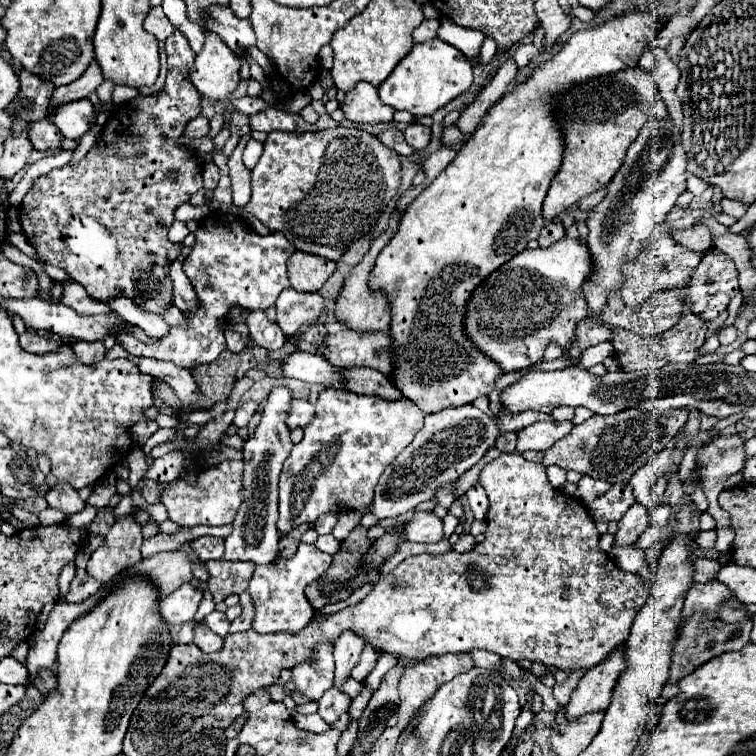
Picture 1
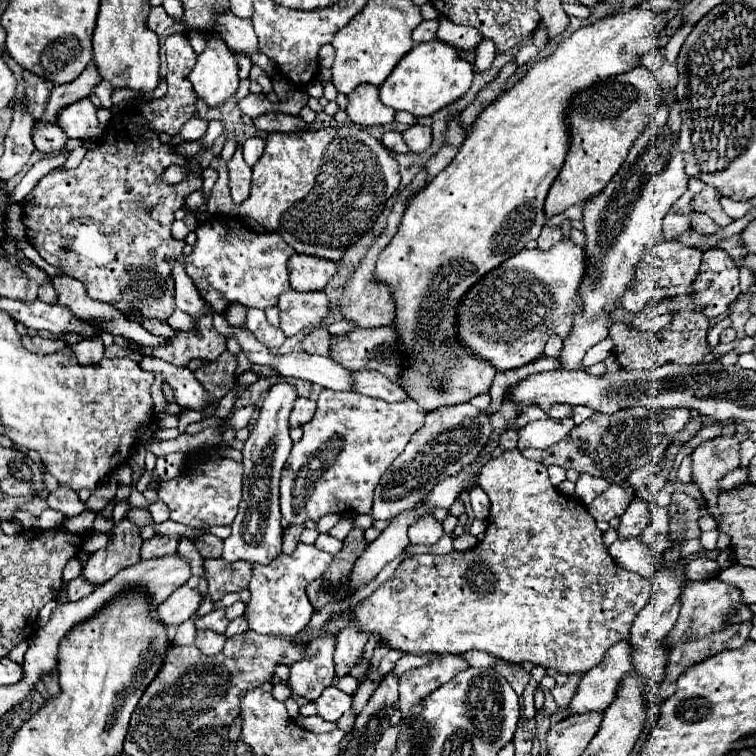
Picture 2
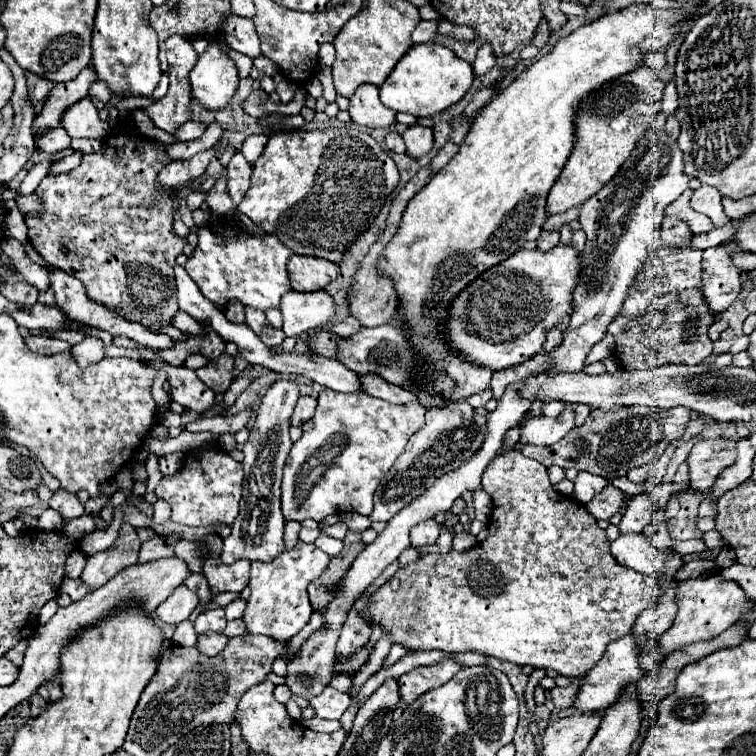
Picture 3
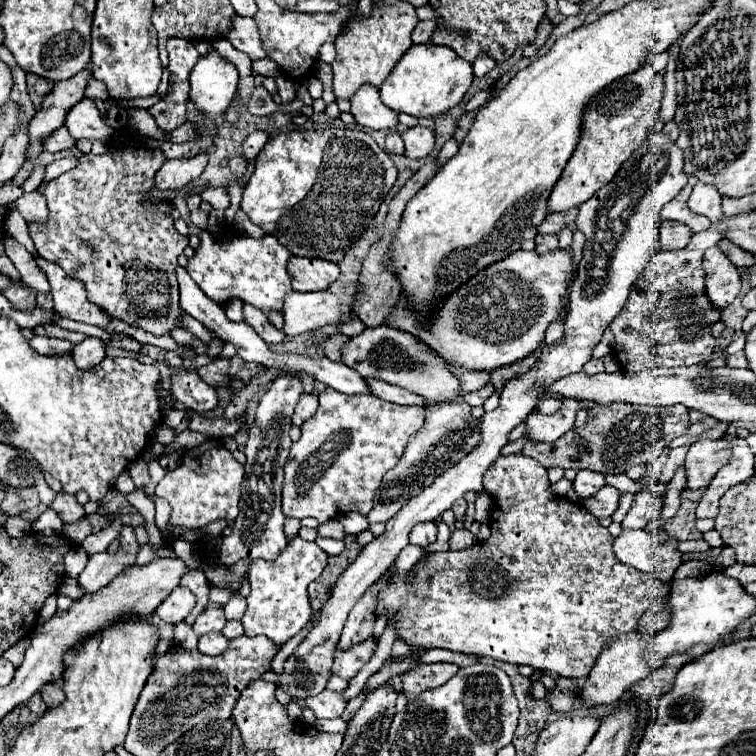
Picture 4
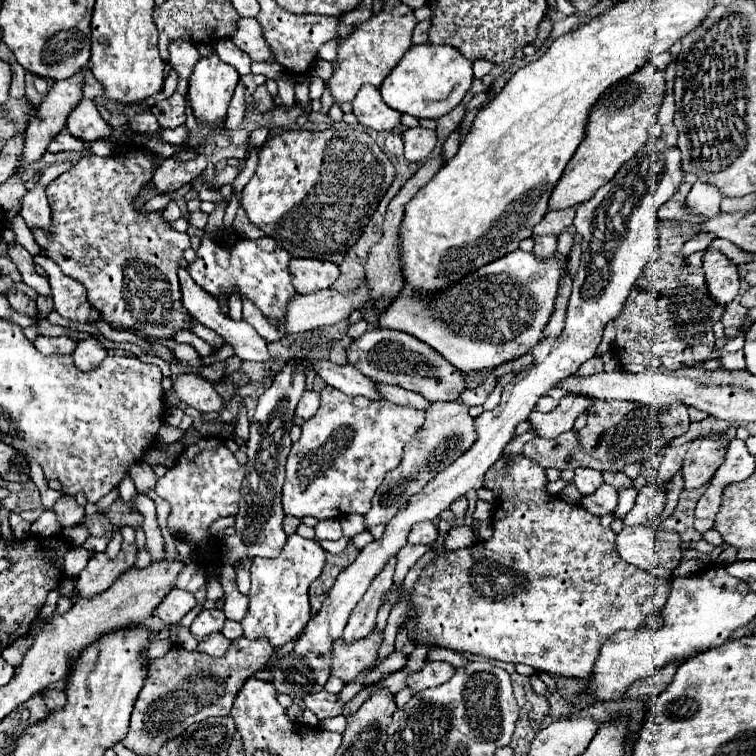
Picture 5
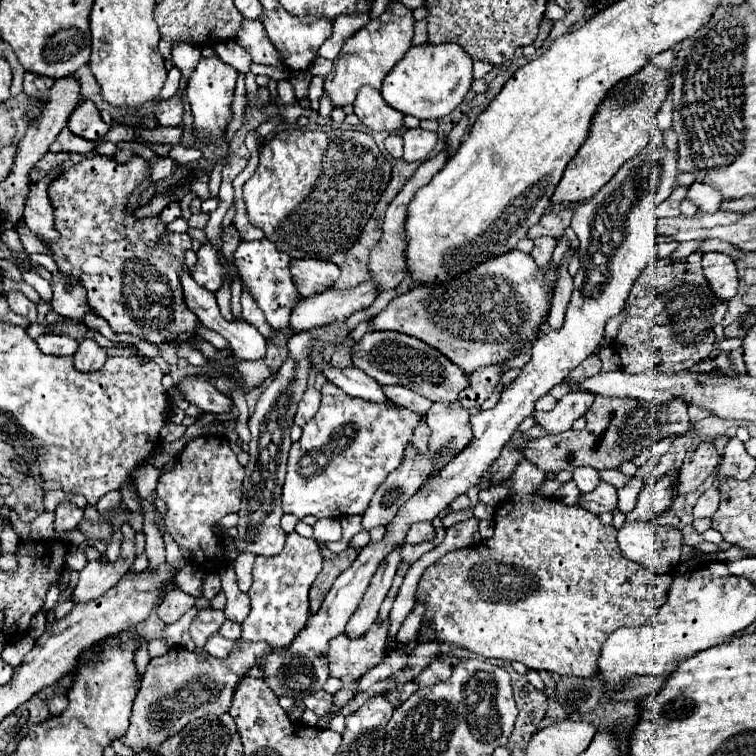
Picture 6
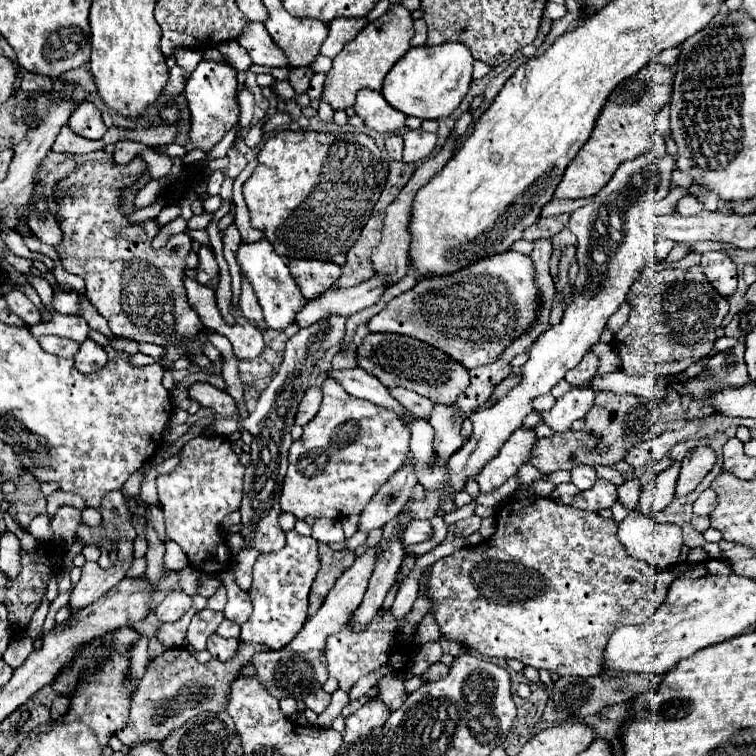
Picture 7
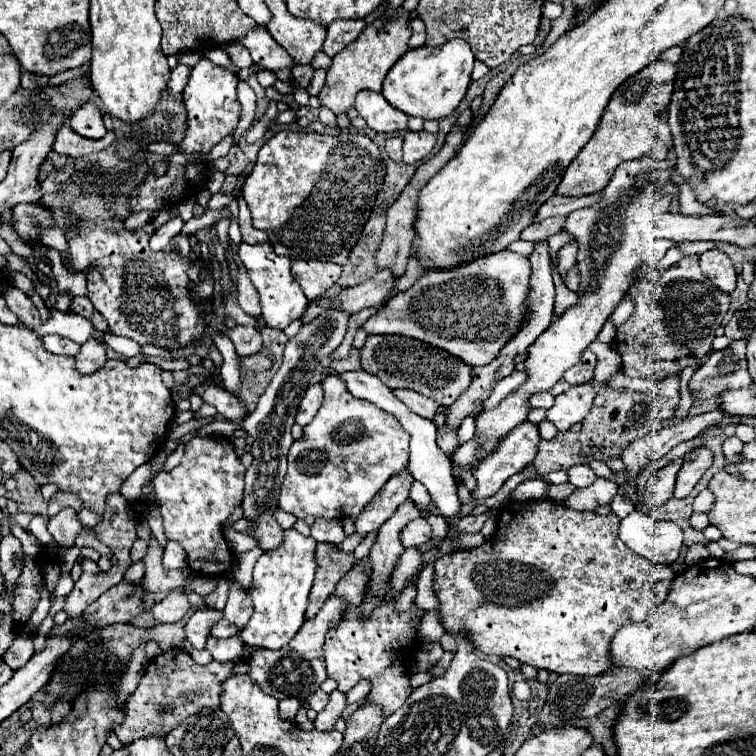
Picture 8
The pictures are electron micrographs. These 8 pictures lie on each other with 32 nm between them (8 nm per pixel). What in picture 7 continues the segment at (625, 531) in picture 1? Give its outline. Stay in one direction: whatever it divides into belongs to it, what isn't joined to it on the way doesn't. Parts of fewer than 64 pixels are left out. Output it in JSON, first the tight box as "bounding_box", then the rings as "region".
{"bounding_box":[634,464,680,518],"region":[[[674,464],[672,468],[658,474],[652,484],[644,486],[642,492],[640,492],[640,502],[638,502],[634,512],[648,516],[648,518],[654,518],[656,514],[660,514],[674,498],[678,470],[680,470],[680,466]]]}

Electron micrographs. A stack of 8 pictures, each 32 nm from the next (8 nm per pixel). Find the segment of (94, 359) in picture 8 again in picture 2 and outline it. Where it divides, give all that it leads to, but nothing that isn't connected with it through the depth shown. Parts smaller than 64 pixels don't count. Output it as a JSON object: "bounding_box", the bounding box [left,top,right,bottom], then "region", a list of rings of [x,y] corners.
{"bounding_box":[70,340,104,366],"region":[[[80,340],[78,344],[70,346],[74,356],[78,358],[78,362],[82,366],[88,366],[88,364],[96,364],[104,358],[104,344],[102,340]]]}

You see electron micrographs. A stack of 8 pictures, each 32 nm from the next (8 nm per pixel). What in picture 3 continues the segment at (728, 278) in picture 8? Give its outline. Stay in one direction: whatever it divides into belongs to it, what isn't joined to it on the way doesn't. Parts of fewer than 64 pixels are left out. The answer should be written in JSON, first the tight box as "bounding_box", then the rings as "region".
{"bounding_box":[702,246,740,314],"region":[[[724,246],[704,250],[702,258],[702,298],[710,314],[722,314],[740,294],[740,270],[734,266]]]}

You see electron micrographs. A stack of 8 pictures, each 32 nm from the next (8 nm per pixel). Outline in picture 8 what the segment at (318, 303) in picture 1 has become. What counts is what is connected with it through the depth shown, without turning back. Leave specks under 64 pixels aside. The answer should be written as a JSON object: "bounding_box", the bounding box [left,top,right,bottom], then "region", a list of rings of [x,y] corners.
{"bounding_box":[300,272,394,324],"region":[[[378,272],[372,280],[366,280],[360,286],[344,288],[332,298],[322,298],[318,304],[308,304],[300,320],[302,324],[310,324],[312,320],[316,320],[320,314],[324,314],[330,308],[356,314],[368,306],[380,306],[386,294],[392,290],[392,286],[394,286],[392,276],[388,276],[388,272]]]}

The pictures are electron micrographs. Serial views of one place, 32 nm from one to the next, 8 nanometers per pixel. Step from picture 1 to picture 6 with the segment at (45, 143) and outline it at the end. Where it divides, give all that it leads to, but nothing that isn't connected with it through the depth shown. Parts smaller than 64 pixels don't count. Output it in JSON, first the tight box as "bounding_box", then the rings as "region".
{"bounding_box":[50,128,96,154],"region":[[[64,128],[64,132],[60,132],[60,136],[50,144],[50,152],[80,152],[80,154],[88,154],[92,152],[96,144],[92,144],[90,140],[80,140],[78,136],[72,136],[72,132],[68,132],[68,128]]]}

